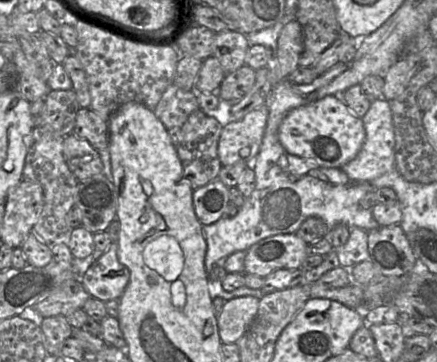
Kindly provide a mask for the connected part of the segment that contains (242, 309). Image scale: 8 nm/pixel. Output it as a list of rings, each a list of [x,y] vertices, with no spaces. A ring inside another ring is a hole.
[[[241,296],[225,301],[221,314],[217,317],[219,337],[222,343],[237,343],[256,317],[259,299]]]

